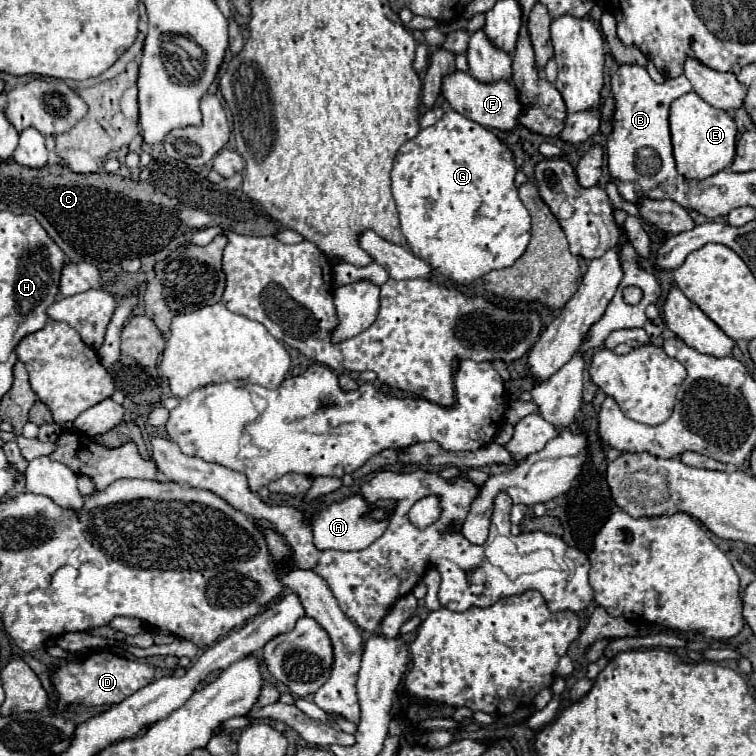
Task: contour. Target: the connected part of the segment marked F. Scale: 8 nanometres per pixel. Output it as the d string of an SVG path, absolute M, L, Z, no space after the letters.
M454 71L446 75L446 79L442 79L442 95L454 111L490 129L510 131L518 125L518 117L522 113L522 103L518 101L518 93L512 83L506 83L506 81L480 83L464 71Z

